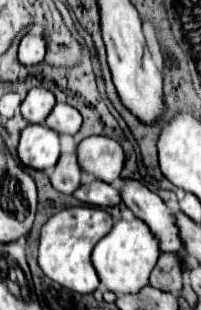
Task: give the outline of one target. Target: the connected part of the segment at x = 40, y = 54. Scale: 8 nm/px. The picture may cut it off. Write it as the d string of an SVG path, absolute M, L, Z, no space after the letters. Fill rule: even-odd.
M25 35L19 43L19 63L37 65L45 57L45 39L37 35Z

